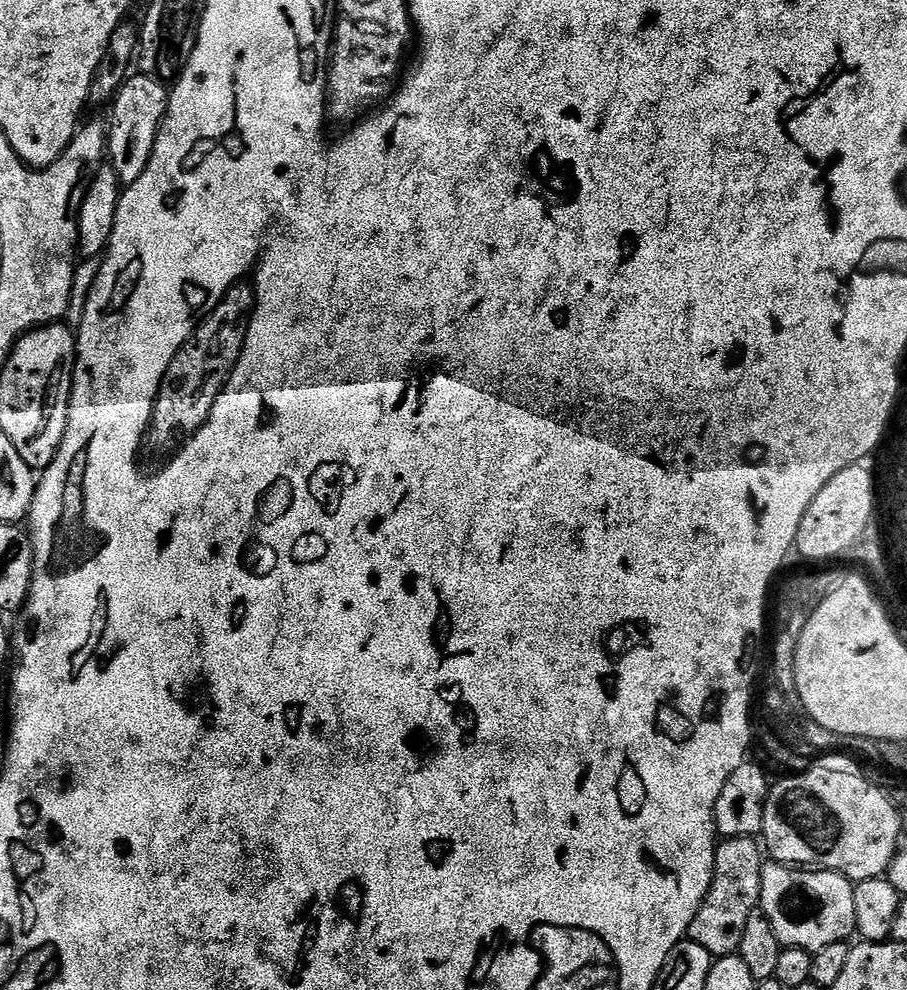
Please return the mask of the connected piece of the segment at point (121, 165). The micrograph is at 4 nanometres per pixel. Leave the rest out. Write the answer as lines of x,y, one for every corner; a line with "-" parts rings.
132,74
111,101
112,124
110,120
106,128
106,156
121,185
127,186
142,178
142,170
146,170
150,162
160,123
168,109
168,93
169,89
161,81

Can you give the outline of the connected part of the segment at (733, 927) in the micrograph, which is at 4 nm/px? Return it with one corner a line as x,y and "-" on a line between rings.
753,837
721,839
716,845
712,885
698,910
698,914
694,914
694,922
690,922
687,939
698,942
698,946
702,946
702,950
706,950
713,958
737,955
742,946
742,933
746,930
746,922
750,922
752,915
760,908
762,874
764,873
765,863
761,845

